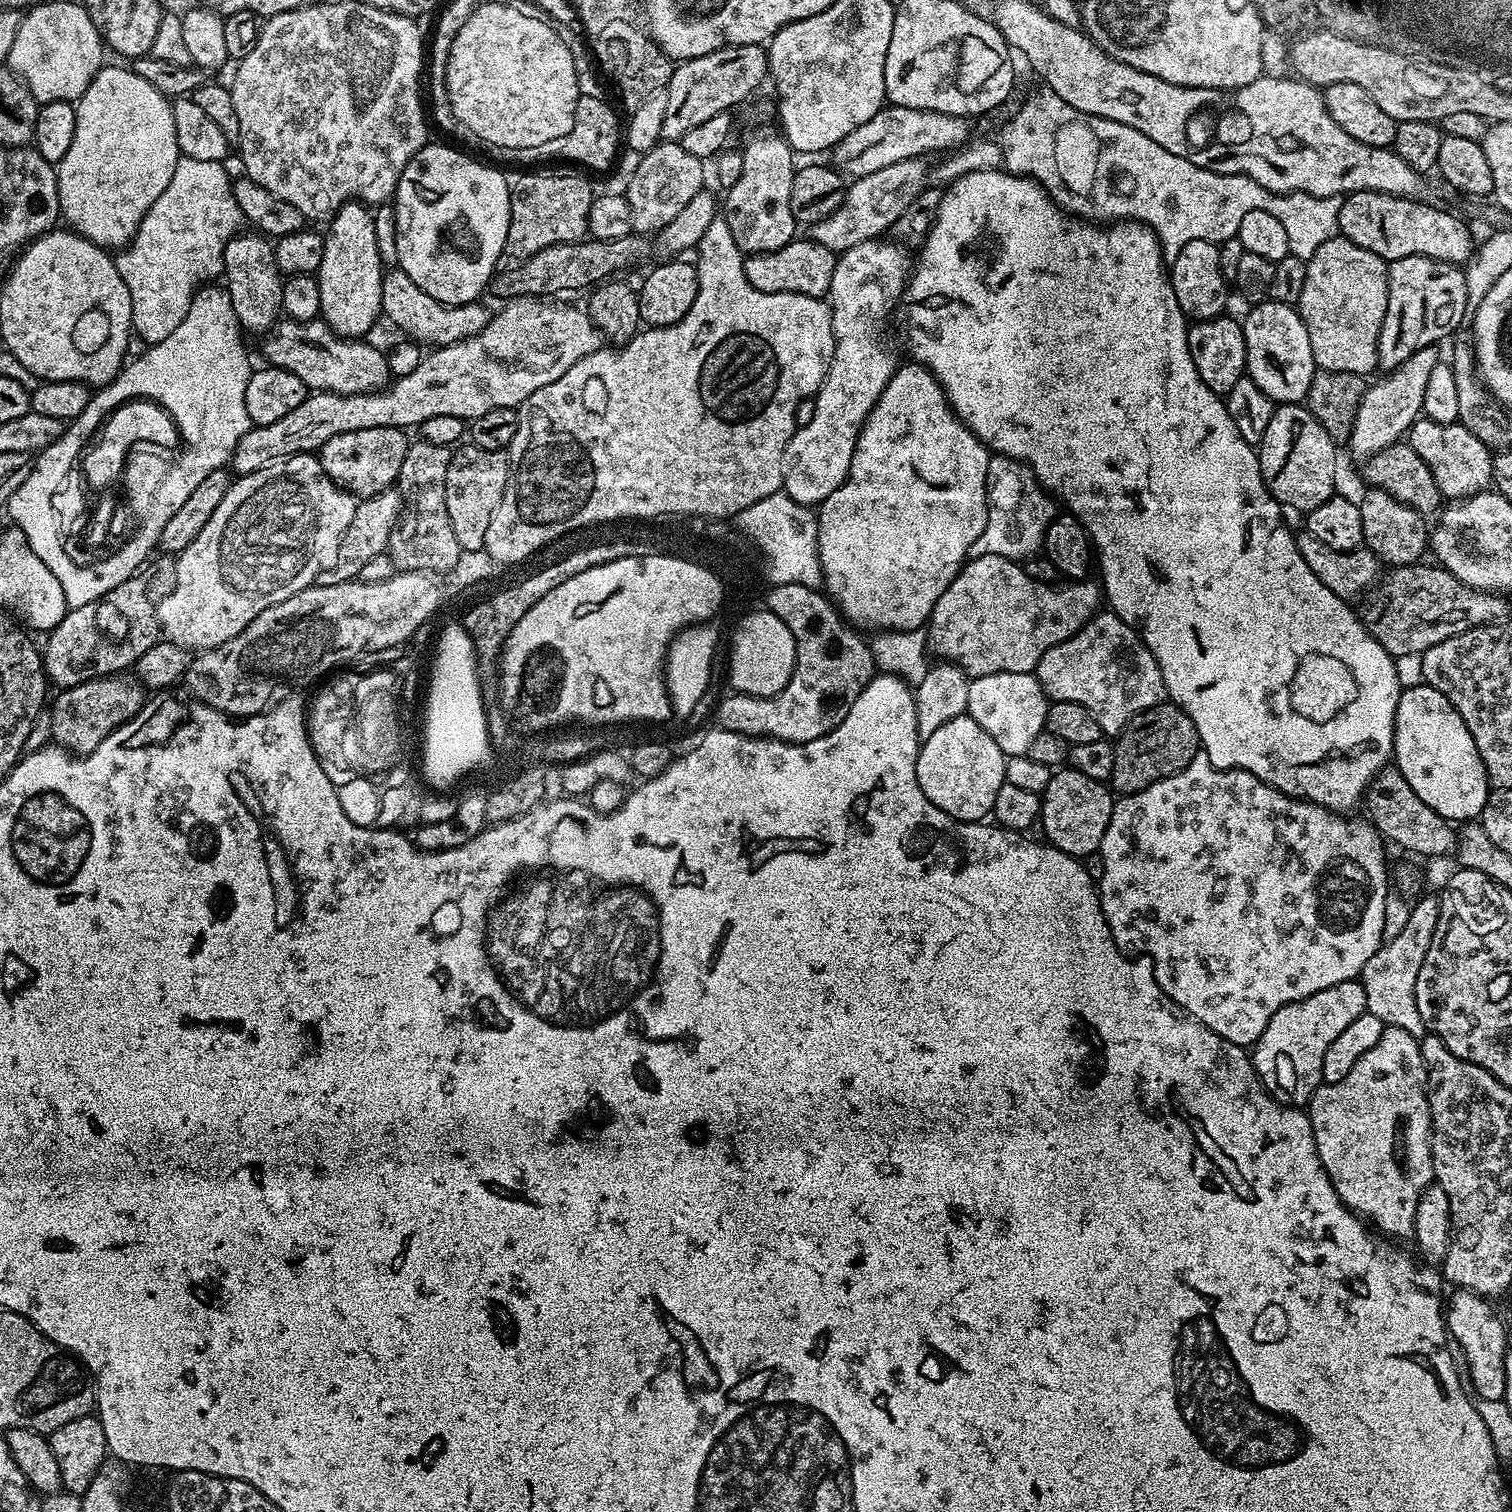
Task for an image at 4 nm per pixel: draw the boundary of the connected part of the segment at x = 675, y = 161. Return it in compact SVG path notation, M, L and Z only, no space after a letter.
M661 142L639 157L636 169L628 180L626 195L630 202L632 226L637 233L655 234L665 228L694 198L694 194L705 187L705 161L694 158L678 142Z

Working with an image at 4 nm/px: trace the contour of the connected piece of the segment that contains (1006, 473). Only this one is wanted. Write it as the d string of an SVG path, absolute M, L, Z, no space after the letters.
M989 455L986 483L988 484L986 530L982 530L978 542L972 544L971 555L998 554L1002 558L1017 562L1037 555L1043 549L1046 530L1057 515L1057 501L1037 482L1036 475L1032 473L1028 464L1020 460L1011 460L1009 456Z

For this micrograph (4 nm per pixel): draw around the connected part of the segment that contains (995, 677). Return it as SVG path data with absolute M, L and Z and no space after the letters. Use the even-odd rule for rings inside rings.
M1033 673L986 674L969 679L966 715L974 718L974 722L978 722L978 726L982 726L982 730L986 730L994 742L998 742L1005 757L1027 756L1034 738L1045 731L1049 703L1048 695Z

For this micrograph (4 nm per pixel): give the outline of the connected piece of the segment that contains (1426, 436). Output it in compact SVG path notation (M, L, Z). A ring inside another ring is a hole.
M1419 418L1408 429L1406 440L1414 450L1418 450L1418 458L1430 466L1430 474L1434 474L1434 482L1438 482L1441 497L1459 502L1467 500L1469 496L1476 496L1491 485L1493 453L1459 422L1439 424Z

